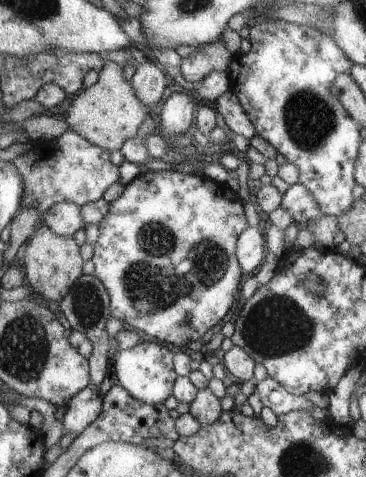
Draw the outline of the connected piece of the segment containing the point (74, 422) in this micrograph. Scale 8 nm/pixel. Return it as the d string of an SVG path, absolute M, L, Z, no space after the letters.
M88 384L68 405L68 410L61 420L64 424L64 432L81 433L85 428L88 428L102 412L103 404L104 394L101 393L100 387L96 388L96 386Z

